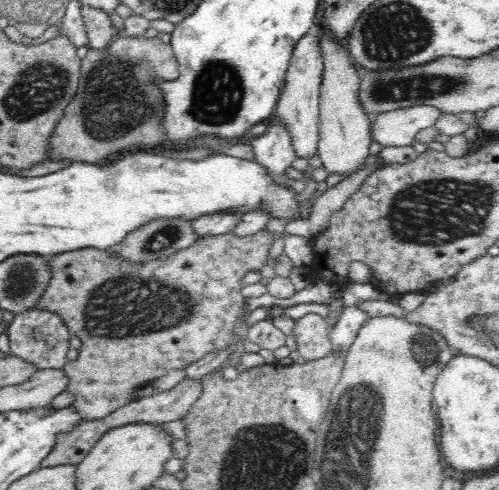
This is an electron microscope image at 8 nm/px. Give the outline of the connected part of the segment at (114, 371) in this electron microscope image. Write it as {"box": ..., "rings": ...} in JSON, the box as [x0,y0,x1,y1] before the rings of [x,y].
{"box":[36,228,275,420],"rings":[[[266,228],[249,234],[249,236],[237,236],[232,232],[213,236],[199,237],[189,248],[174,252],[171,256],[159,258],[159,260],[147,260],[147,262],[131,262],[128,258],[121,258],[116,252],[109,252],[106,249],[87,247],[79,250],[71,250],[69,252],[52,255],[50,266],[52,266],[52,277],[49,281],[49,286],[42,295],[40,301],[36,304],[37,310],[50,310],[56,312],[63,319],[68,329],[81,339],[82,346],[79,351],[79,356],[75,361],[69,361],[62,369],[64,374],[68,376],[68,385],[66,390],[75,394],[75,401],[72,406],[82,414],[85,420],[100,419],[110,415],[118,408],[129,404],[132,401],[133,394],[143,388],[147,384],[152,384],[156,378],[165,376],[170,370],[185,370],[190,364],[201,360],[207,353],[214,353],[221,349],[230,349],[239,341],[246,342],[245,336],[240,338],[234,334],[234,328],[239,323],[245,323],[249,320],[253,310],[246,308],[248,299],[242,294],[242,279],[248,272],[260,271],[267,265],[269,250],[275,240],[274,233]]]}

